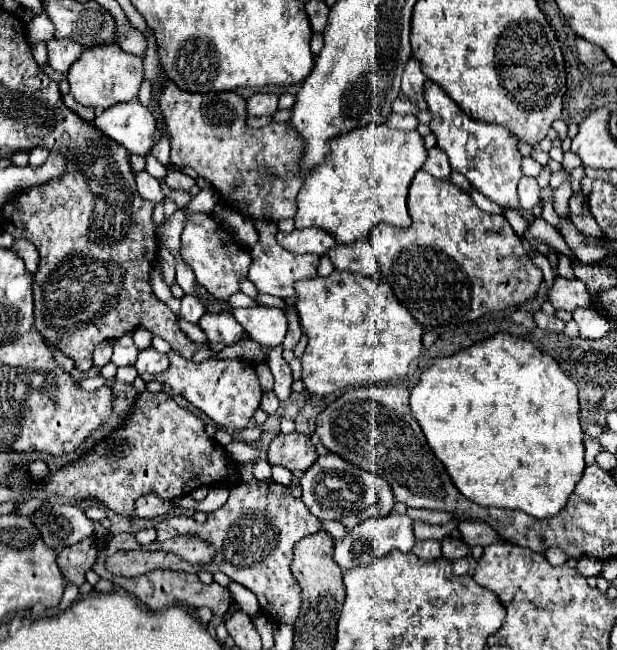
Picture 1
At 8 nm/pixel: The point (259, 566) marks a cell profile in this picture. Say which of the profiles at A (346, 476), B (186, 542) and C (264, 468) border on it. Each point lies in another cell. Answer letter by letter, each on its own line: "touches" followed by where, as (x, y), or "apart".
A: touches (310, 510)
B: touches (197, 536)
C: touches (262, 479)

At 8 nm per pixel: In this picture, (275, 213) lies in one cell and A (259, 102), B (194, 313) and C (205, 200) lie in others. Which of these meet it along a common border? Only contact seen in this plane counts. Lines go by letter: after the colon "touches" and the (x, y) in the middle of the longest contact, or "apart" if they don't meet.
A: touches (247, 108)
B: apart
C: touches (215, 193)

